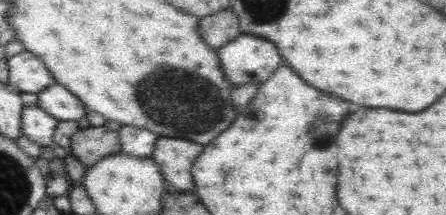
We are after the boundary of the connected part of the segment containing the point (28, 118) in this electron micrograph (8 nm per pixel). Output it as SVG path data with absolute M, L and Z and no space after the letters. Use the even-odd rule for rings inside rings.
M24 106L20 114L21 133L41 146L52 145L52 134L57 120L44 113L40 107Z

